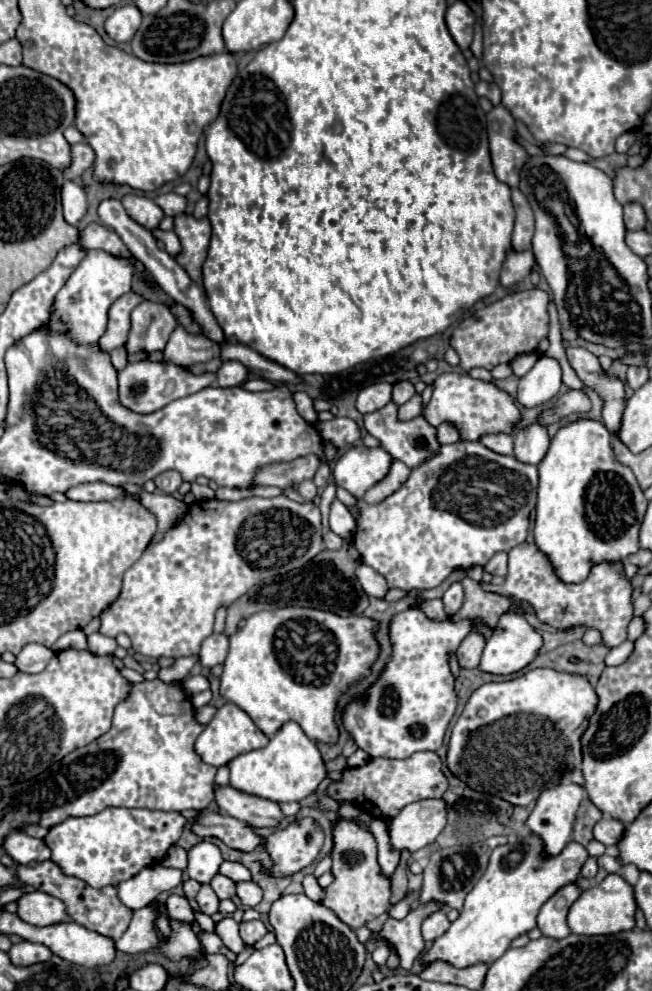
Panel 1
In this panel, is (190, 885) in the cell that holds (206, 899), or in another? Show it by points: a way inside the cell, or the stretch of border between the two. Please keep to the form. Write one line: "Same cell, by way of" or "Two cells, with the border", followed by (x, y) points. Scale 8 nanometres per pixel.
Two cells, with the border (201, 885), (201, 889), (199, 890), (199, 892), (197, 892), (196, 895), (196, 901), (198, 902), (200, 909), (202, 909), (202, 913)

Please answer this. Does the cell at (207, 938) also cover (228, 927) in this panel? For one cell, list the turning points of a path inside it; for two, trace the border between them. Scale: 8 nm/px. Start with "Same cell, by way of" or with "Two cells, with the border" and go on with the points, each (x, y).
Two cells, with the border (215, 932), (217, 932), (217, 934), (220, 936), (220, 939), (222, 939), (224, 945), (233, 954), (236, 954), (237, 956)

